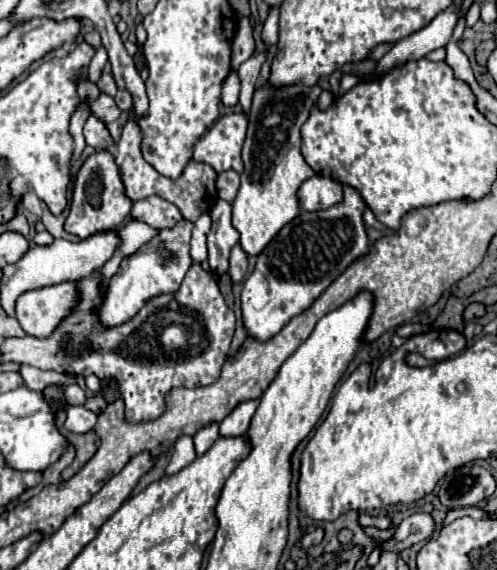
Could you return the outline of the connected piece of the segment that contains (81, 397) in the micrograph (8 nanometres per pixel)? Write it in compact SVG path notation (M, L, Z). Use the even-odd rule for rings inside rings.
M78 384L70 385L64 392L67 405L84 405L86 395Z

